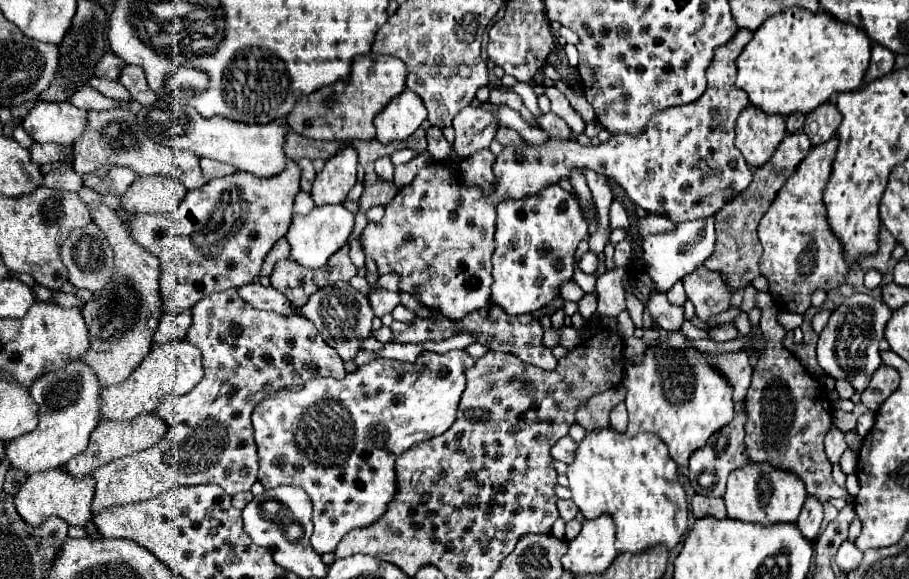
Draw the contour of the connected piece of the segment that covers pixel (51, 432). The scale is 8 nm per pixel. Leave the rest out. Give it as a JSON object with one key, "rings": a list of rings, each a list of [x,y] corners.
{"rings":[[[70,360],[64,368],[40,376],[40,380],[32,384],[30,394],[40,406],[40,422],[30,434],[8,442],[6,456],[14,468],[24,470],[26,474],[62,468],[70,458],[86,450],[88,438],[100,422],[102,388],[96,380],[96,372],[82,360]]]}

